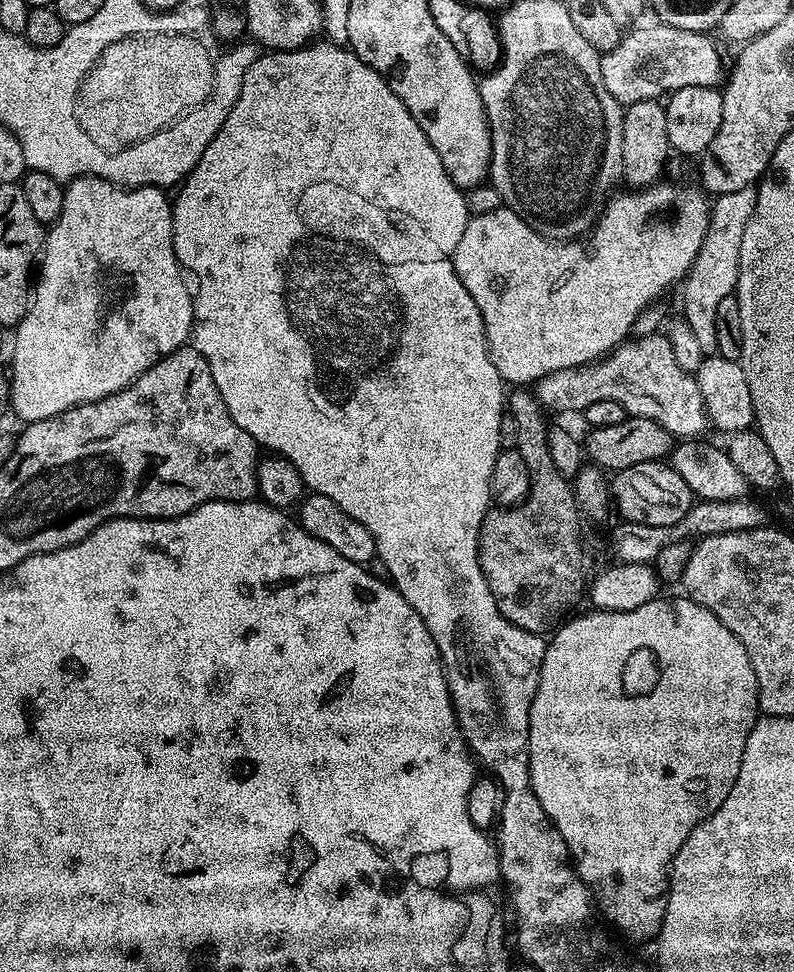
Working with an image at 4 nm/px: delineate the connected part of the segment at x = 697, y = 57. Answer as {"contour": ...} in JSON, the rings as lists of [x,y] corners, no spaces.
{"contour":[[[651,23],[645,28],[628,30],[633,32],[625,31],[618,46],[600,57],[602,82],[606,82],[606,90],[610,90],[621,106],[643,100],[659,101],[686,86],[714,88],[725,79],[726,71],[720,65],[720,48],[711,40],[713,37],[709,33]]]}

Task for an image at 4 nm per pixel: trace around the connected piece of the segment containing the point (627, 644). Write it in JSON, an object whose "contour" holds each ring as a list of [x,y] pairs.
{"contour":[[[664,599],[646,602],[646,606],[638,606],[638,610],[587,610],[581,616],[573,615],[565,619],[547,641],[538,690],[530,706],[528,770],[531,788],[558,834],[562,834],[576,873],[587,886],[599,915],[604,915],[628,940],[655,941],[659,937],[668,905],[668,877],[672,859],[678,850],[682,850],[682,842],[686,842],[690,830],[694,830],[694,826],[701,824],[711,812],[722,806],[722,802],[726,802],[726,794],[730,794],[734,778],[738,778],[738,766],[742,762],[746,738],[761,715],[758,682],[754,666],[750,666],[750,654],[746,654],[746,646],[742,646],[742,642],[738,642],[738,638],[734,638],[734,634],[730,634],[730,630],[726,630],[726,626],[722,626],[714,614],[710,614],[710,610],[698,606],[693,600]]]}

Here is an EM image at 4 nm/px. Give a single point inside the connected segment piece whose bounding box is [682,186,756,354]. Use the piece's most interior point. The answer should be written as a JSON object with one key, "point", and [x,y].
{"point":[713,275]}

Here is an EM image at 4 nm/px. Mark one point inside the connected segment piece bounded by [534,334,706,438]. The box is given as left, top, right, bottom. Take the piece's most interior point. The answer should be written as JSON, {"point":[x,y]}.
{"point":[642,375]}

